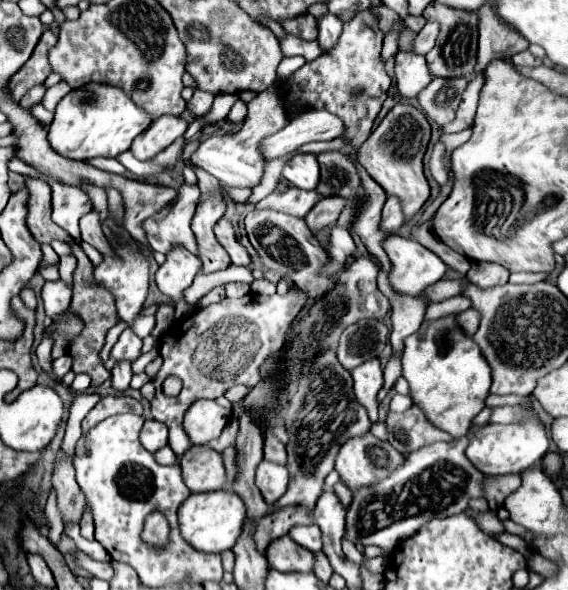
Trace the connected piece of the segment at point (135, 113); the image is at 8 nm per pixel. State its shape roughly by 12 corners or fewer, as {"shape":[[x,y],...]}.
{"shape":[[121,90],[69,92],[49,128],[69,160],[115,158],[151,118]]}

